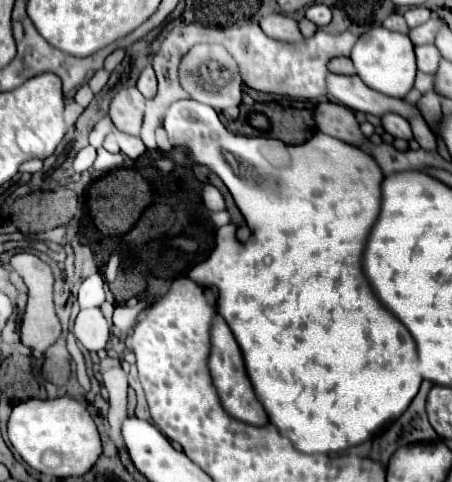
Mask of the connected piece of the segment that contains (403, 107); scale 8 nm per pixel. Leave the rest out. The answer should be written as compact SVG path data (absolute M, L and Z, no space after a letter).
M328 73L326 91L334 103L340 103L340 105L350 107L354 111L370 113L376 117L382 117L384 113L398 113L408 119L408 115L420 113L414 105L408 105L402 99L388 99L386 95L372 91L356 75Z

